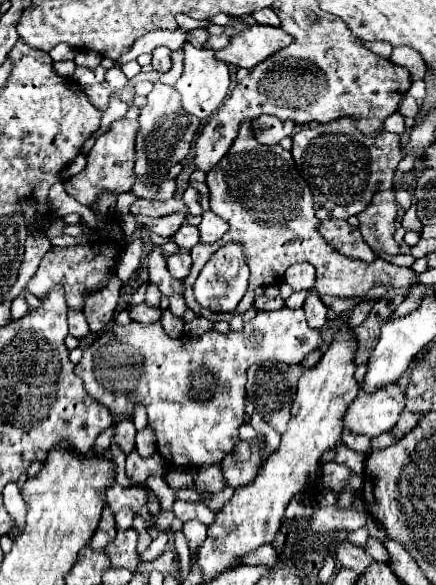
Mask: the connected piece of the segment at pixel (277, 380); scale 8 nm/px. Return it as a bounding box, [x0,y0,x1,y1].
[246,350,322,434]

